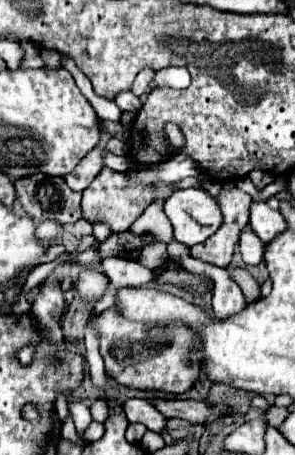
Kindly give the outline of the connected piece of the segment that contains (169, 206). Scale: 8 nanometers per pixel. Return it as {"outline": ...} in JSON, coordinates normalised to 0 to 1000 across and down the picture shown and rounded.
{"outline":[[[688,413],[593,418],[559,444],[559,470],[586,492],[586,523],[627,541],[695,532],[756,488],[742,448]]]}

